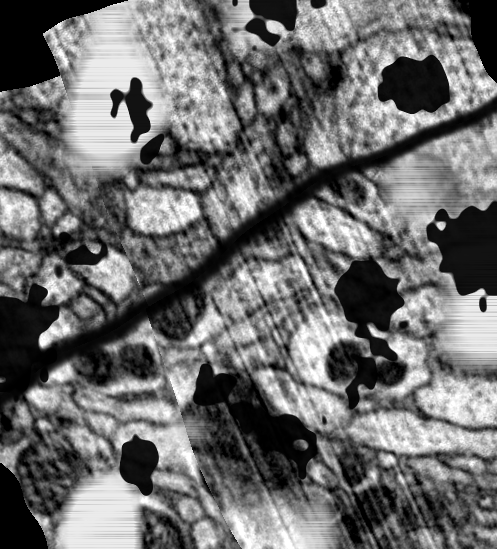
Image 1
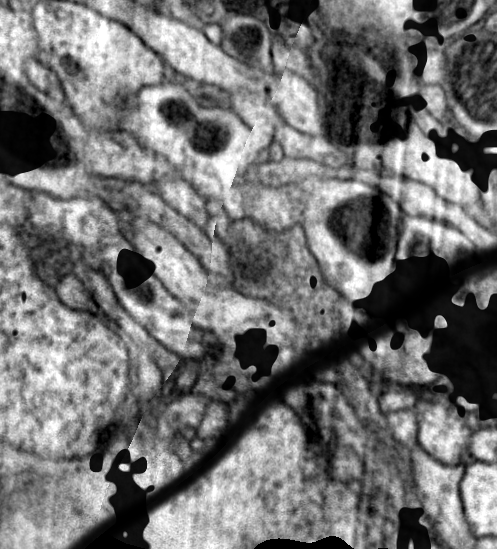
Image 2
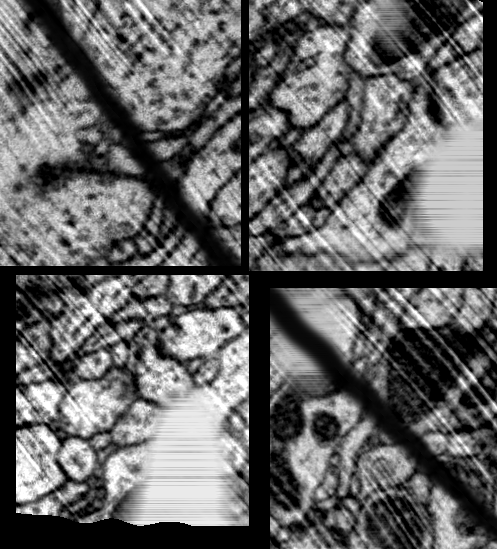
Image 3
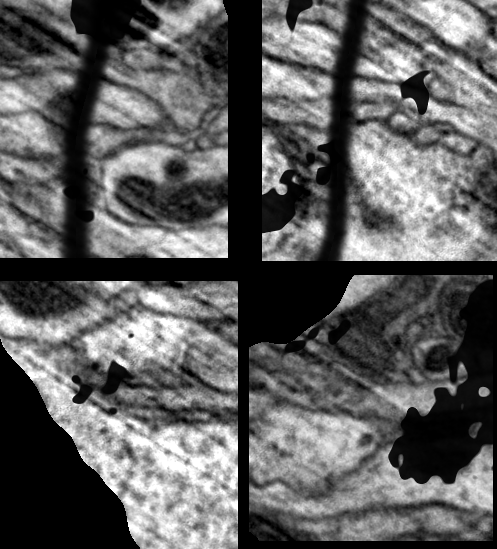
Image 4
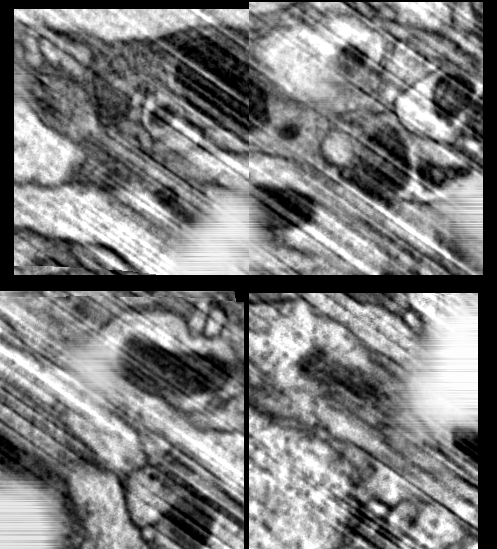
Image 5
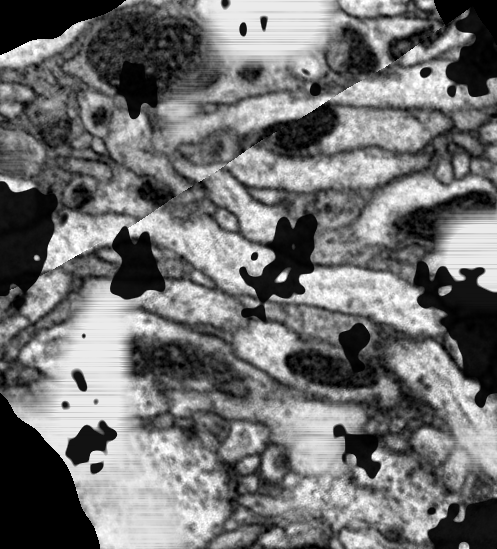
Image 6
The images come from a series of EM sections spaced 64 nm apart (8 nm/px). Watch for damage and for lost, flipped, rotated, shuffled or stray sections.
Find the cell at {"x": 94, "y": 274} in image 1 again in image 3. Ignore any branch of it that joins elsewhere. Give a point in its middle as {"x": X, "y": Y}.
{"x": 198, "y": 333}

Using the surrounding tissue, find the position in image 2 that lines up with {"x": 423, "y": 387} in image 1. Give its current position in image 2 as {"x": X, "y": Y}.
{"x": 151, "y": 84}

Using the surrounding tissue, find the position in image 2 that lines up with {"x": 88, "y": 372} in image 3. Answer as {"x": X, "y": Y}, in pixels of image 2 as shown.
{"x": 409, "y": 435}

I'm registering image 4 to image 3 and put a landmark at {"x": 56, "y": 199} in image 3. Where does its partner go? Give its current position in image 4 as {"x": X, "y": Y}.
{"x": 388, "y": 202}

